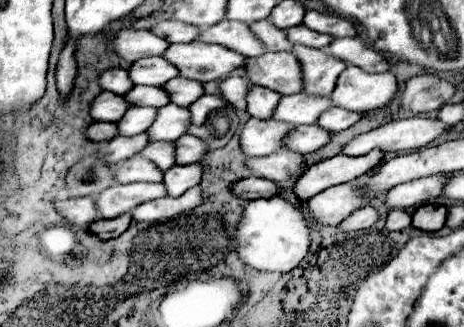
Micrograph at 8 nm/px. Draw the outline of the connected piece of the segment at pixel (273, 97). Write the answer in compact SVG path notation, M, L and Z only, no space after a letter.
M250 83L246 101L248 101L248 113L252 117L256 117L256 119L270 119L272 113L274 113L274 107L280 101L280 93Z

